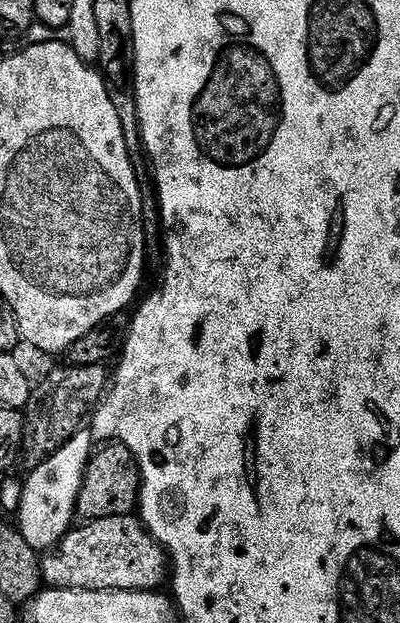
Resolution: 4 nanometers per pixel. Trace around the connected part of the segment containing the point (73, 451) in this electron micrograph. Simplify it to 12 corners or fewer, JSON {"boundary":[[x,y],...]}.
{"boundary":[[80,431],[23,483],[16,526],[47,552],[73,527],[93,455]]}

